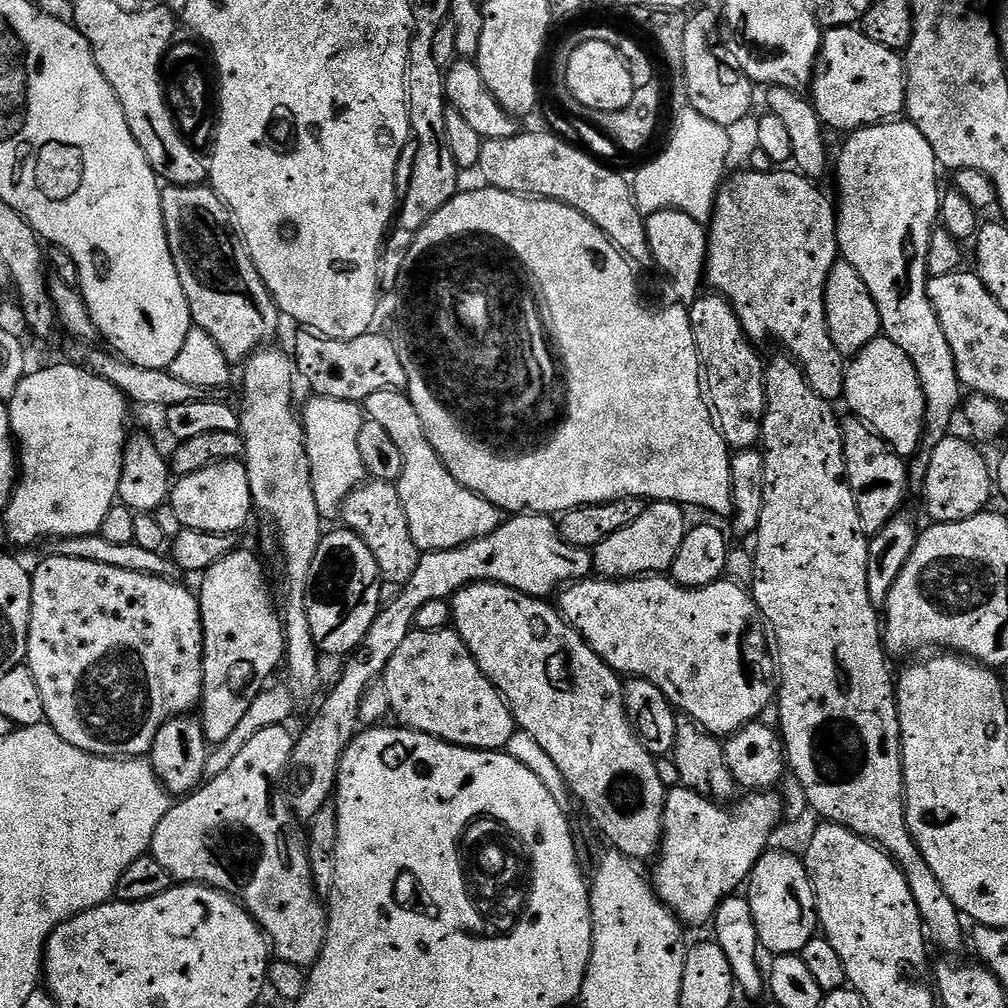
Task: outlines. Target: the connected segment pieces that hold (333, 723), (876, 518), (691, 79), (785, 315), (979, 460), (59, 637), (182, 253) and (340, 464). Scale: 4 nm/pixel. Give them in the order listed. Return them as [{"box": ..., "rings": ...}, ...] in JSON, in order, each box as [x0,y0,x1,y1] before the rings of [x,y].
[{"box":[290,514,594,822],"rings":[[[512,514],[507,517],[499,526],[496,527],[490,534],[486,534],[482,538],[478,538],[474,542],[466,542],[462,546],[458,546],[457,548],[451,548],[450,550],[434,550],[433,552],[421,552],[420,561],[418,562],[418,566],[416,567],[414,574],[411,575],[410,580],[405,582],[402,585],[399,585],[396,597],[393,598],[392,601],[385,603],[379,614],[374,618],[374,622],[370,626],[370,630],[366,634],[366,638],[360,644],[359,648],[356,649],[355,652],[351,653],[343,661],[342,667],[335,677],[334,683],[336,685],[333,686],[332,689],[328,692],[328,697],[325,698],[324,701],[320,704],[320,709],[316,712],[316,717],[313,718],[312,721],[309,722],[308,725],[304,728],[304,733],[299,733],[296,736],[296,745],[294,746],[294,750],[292,751],[292,762],[291,767],[293,769],[296,768],[300,771],[300,793],[295,797],[294,795],[290,800],[290,807],[294,813],[295,819],[297,821],[304,820],[304,822],[310,822],[317,814],[322,810],[322,806],[326,806],[333,799],[335,790],[336,790],[336,779],[338,778],[338,770],[340,769],[340,763],[342,762],[342,758],[344,757],[344,751],[348,749],[350,746],[350,742],[356,735],[358,734],[358,729],[361,727],[360,722],[360,711],[362,710],[362,700],[364,695],[368,692],[368,689],[373,687],[383,677],[384,671],[386,670],[386,666],[390,662],[390,658],[394,654],[394,650],[398,650],[398,646],[402,646],[402,642],[405,640],[409,634],[414,631],[416,628],[416,615],[418,614],[418,610],[422,610],[422,606],[426,606],[426,602],[438,602],[439,600],[451,601],[452,597],[456,595],[458,590],[462,590],[466,586],[470,586],[471,584],[501,584],[502,586],[506,586],[507,588],[513,588],[514,590],[518,590],[522,594],[526,594],[527,596],[535,596],[537,598],[552,598],[557,595],[561,590],[568,587],[569,584],[577,584],[579,580],[589,579],[593,575],[594,569],[592,566],[592,552],[586,548],[579,548],[578,546],[570,546],[570,542],[566,542],[566,538],[562,538],[562,534],[560,533],[560,525],[557,523],[555,519],[551,515],[548,514]]]},{"box":[840,418,910,534],"rings":[[[855,418],[843,421],[840,433],[844,439],[844,475],[854,494],[858,514],[865,532],[875,534],[901,511],[910,489],[910,468],[905,457],[888,445],[879,434]]]},{"box":[682,7,754,130],"rings":[[[701,7],[699,11],[693,11],[688,16],[682,53],[688,103],[691,108],[698,110],[698,114],[702,114],[702,118],[710,118],[710,122],[718,122],[718,126],[732,130],[735,129],[735,124],[740,124],[747,118],[748,111],[752,108],[754,84],[740,71],[739,67],[731,63],[723,64],[716,57],[711,40],[712,31],[718,28],[717,13],[706,7]]]},{"box":[706,170,846,402],"rings":[[[743,170],[744,172],[736,172],[727,177],[721,183],[720,190],[716,194],[716,206],[712,213],[710,223],[707,225],[708,234],[708,263],[706,265],[706,284],[713,293],[719,294],[725,300],[732,303],[732,308],[736,311],[738,322],[742,326],[742,330],[747,334],[748,339],[753,342],[761,342],[768,335],[772,339],[777,340],[781,344],[783,351],[791,356],[793,360],[799,364],[803,370],[807,380],[812,376],[810,370],[814,370],[814,378],[822,378],[822,394],[821,398],[829,402],[836,402],[844,395],[844,373],[846,371],[845,357],[834,346],[834,342],[830,338],[830,330],[826,326],[826,306],[824,305],[824,287],[826,286],[826,278],[830,274],[830,270],[836,264],[838,259],[838,249],[836,247],[836,226],[838,223],[838,212],[832,204],[816,189],[817,185],[809,180],[807,176],[800,175],[795,170],[773,170],[770,172],[754,172],[751,170]]]},{"box":[922,434,994,524],"rings":[[[949,434],[942,442],[931,445],[928,458],[928,473],[922,485],[924,496],[928,499],[929,521],[938,524],[962,522],[974,518],[985,511],[994,500],[994,472],[988,468],[988,460],[976,448],[971,439]]]},{"box":[26,555,204,758],"rings":[[[45,555],[46,558],[37,568],[31,569],[32,574],[32,613],[30,614],[30,630],[28,631],[28,655],[26,663],[34,674],[34,682],[38,682],[38,691],[42,694],[42,706],[44,707],[44,719],[70,746],[78,746],[78,750],[86,750],[95,756],[111,756],[113,758],[144,758],[151,753],[152,743],[162,730],[167,720],[174,716],[182,716],[191,713],[201,702],[204,695],[204,631],[202,630],[202,618],[200,617],[200,601],[197,593],[188,588],[183,588],[183,583],[163,580],[161,576],[147,576],[146,574],[134,574],[130,570],[118,570],[118,566],[102,566],[102,562],[82,562],[82,558],[62,558],[61,556]]]},{"box":[160,184,282,362],"rings":[[[173,184],[165,187],[160,197],[170,254],[190,306],[193,325],[218,342],[218,350],[229,362],[243,361],[271,341],[268,339],[275,334],[282,313],[244,247],[232,213],[208,186]]]},{"box":[302,395,366,521],"rings":[[[313,395],[312,401],[302,408],[306,454],[310,458],[310,474],[314,502],[318,506],[321,521],[339,521],[341,508],[347,498],[365,483],[362,453],[358,451],[358,433],[362,430],[366,413],[357,401],[339,400]]]}]

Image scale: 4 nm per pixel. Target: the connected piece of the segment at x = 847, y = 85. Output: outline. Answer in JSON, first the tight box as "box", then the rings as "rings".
{"box":[810,27,905,134],"rings":[[[859,27],[830,28],[820,40],[820,53],[812,69],[810,99],[825,129],[843,134],[869,128],[872,124],[891,122],[905,115],[904,58],[870,42]]]}

